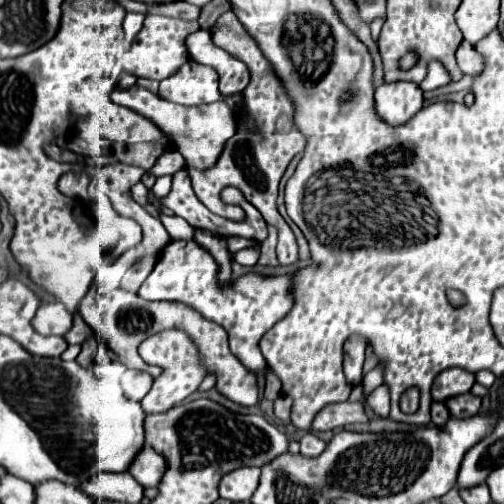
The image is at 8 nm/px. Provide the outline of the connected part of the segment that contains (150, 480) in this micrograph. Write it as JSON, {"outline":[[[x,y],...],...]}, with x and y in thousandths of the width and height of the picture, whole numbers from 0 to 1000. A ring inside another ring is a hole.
{"outline":[[[288,887],[288,895],[280,895],[280,903],[272,903],[272,919],[264,919],[264,927],[256,927],[256,938],[284,966],[312,966],[327,938],[327,911],[319,911],[319,903],[308,891]]]}

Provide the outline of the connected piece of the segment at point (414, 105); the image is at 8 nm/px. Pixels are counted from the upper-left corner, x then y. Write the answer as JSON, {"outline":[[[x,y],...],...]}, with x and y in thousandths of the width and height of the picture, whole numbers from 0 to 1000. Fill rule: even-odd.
{"outline":[[[788,161],[744,177],[748,224],[760,240],[792,248],[812,240],[839,212],[839,181],[827,165]]]}

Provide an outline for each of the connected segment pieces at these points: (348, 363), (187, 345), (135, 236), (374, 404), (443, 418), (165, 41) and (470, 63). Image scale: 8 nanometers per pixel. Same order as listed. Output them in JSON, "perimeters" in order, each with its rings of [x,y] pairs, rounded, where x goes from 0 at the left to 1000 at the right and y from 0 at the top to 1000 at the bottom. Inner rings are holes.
{"perimeters":[[[[716,667],[694,669],[681,688],[685,748],[692,764],[716,764],[720,760],[720,722],[728,681]]],[[[319,657],[312,665],[300,665],[292,677],[280,681],[276,688],[276,704],[300,720],[300,724],[315,724],[327,736],[304,756],[300,776],[288,784],[288,792],[280,796],[280,804],[288,808],[292,819],[327,819],[339,808],[363,800],[383,776],[391,776],[395,760],[403,756],[403,748],[411,744],[407,732],[395,724],[395,700],[383,685],[383,677],[363,661],[363,657]]],[[[236,435],[232,450],[236,450],[236,462],[240,462],[240,474],[236,474],[236,486],[232,486],[232,502],[248,502],[252,494],[260,494],[260,490],[280,482],[280,450],[276,450],[272,438]]],[[[756,764],[744,776],[736,776],[728,784],[728,804],[736,808],[736,815],[744,823],[772,827],[772,772],[768,772],[768,764]]],[[[859,800],[855,804],[855,835],[867,847],[879,847],[891,831],[895,831],[895,823],[891,823],[891,812],[887,812],[883,800]]],[[[292,30],[284,58],[272,65],[260,97],[244,109],[248,141],[268,153],[292,153],[292,157],[312,157],[312,161],[331,157],[375,117],[371,97],[367,97],[367,73],[391,58],[395,58],[391,42],[355,42],[343,34]]],[[[919,81],[915,93],[907,97],[907,129],[927,149],[946,149],[946,141],[954,141],[958,133],[954,113],[938,101],[938,89],[927,81]]]]}

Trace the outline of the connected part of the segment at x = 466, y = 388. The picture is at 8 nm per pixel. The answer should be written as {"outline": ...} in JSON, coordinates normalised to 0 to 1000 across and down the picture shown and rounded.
{"outline":[[[883,732],[859,760],[855,784],[863,796],[887,796],[891,788],[931,780],[942,764],[942,744],[923,732]]]}

